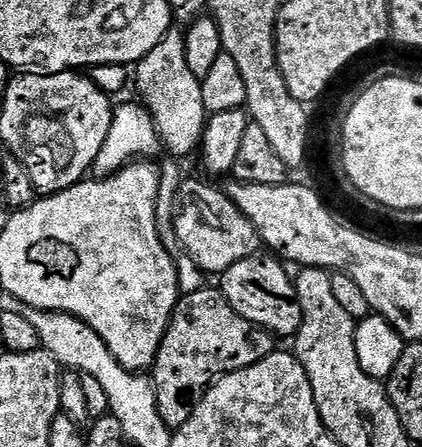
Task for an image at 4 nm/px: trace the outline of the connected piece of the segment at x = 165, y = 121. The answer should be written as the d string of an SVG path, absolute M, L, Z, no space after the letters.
M169 29L162 42L135 65L134 80L134 86L136 84L142 96L140 98L159 130L163 147L178 158L190 155L195 149L197 151L204 136L208 113L203 101L201 77L187 65L185 38L181 29Z

